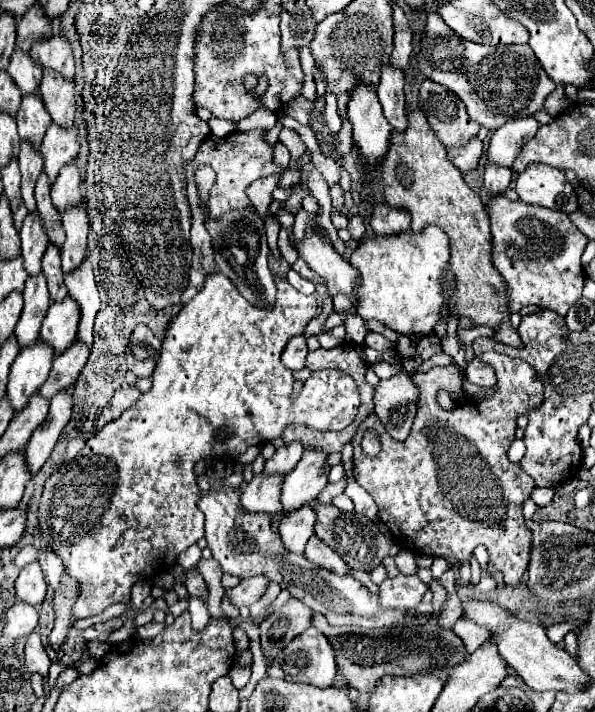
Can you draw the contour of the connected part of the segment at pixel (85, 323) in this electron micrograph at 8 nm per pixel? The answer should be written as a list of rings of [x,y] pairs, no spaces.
[[[86,259],[84,265],[76,269],[76,273],[64,273],[64,283],[68,287],[68,295],[80,305],[78,339],[86,345],[92,345],[92,327],[94,327],[94,317],[100,309],[100,295],[96,289],[90,261]]]

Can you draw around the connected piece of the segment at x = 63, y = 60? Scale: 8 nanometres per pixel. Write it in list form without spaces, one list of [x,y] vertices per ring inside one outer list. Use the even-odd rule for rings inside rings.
[[[64,33],[44,37],[44,41],[36,41],[36,45],[32,45],[32,57],[44,69],[54,69],[68,79],[74,77],[74,55]]]

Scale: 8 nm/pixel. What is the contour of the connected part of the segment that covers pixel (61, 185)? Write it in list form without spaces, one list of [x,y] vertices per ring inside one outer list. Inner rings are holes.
[[[76,163],[64,165],[64,169],[60,169],[52,185],[52,201],[60,213],[64,213],[68,205],[76,205],[82,201],[80,183],[82,183],[82,177],[80,177],[80,169],[76,167]]]

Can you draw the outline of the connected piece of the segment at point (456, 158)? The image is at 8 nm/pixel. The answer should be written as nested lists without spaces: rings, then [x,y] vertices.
[[[472,139],[468,145],[464,147],[450,147],[448,149],[448,159],[462,171],[462,173],[470,173],[472,169],[476,169],[480,157],[482,157],[484,145],[480,139]]]

